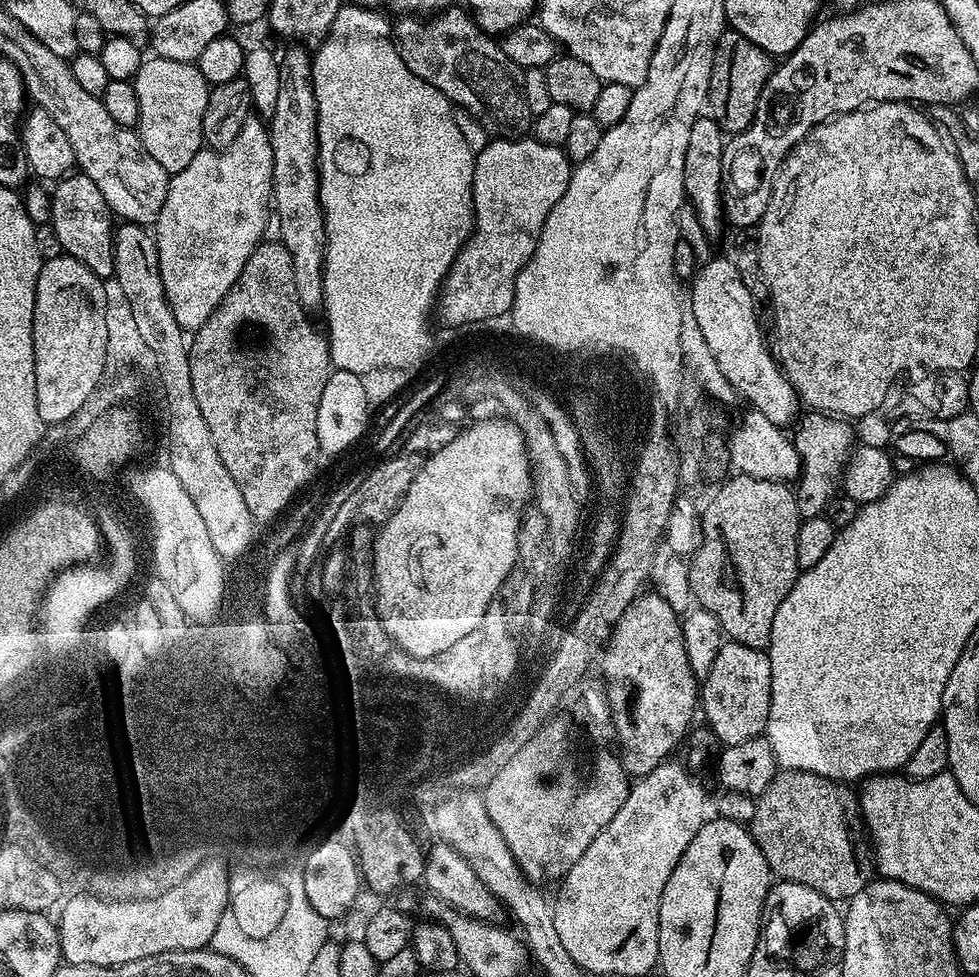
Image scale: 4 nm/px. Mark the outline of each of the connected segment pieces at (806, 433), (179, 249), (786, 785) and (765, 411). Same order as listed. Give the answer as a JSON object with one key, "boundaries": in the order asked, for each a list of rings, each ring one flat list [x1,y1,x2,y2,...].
{"boundaries":[[[813,411,807,415,797,421,798,428,792,436,801,463,796,490,799,514,804,520,821,515,835,498,842,482,843,470,850,458,850,448,856,444,855,431,849,421]],[[252,114,242,130,238,130,238,138,234,138,230,146,194,154,190,166,169,179,166,202,154,225,154,239,157,254,164,252,161,278,165,298,181,328,201,328,242,274,257,245,252,241,252,220,270,220,273,174,274,150,271,148,269,125,259,115]],[[777,771,766,790,755,797,756,809,752,812,750,835,752,843,766,858,770,870,781,881,801,884,818,890,833,902,847,902,873,879,874,860,870,855,870,844,859,815,853,814,848,820,848,804,839,783,827,780,813,772]],[[717,256,711,257,699,267,690,287,692,287,692,296,690,298,692,308,690,304,690,314,698,320,698,326,702,330,710,352,714,354,714,358,716,358,717,365,722,370,722,374,739,390,741,397,745,401,750,400,752,402,751,407,755,411,763,414,774,425,784,428,787,427,786,424,790,422,792,424,799,415,799,396,781,370,773,351,771,354,766,344,756,314,756,306,753,298,755,295,744,284,737,263,731,257,730,259,717,258]]]}

